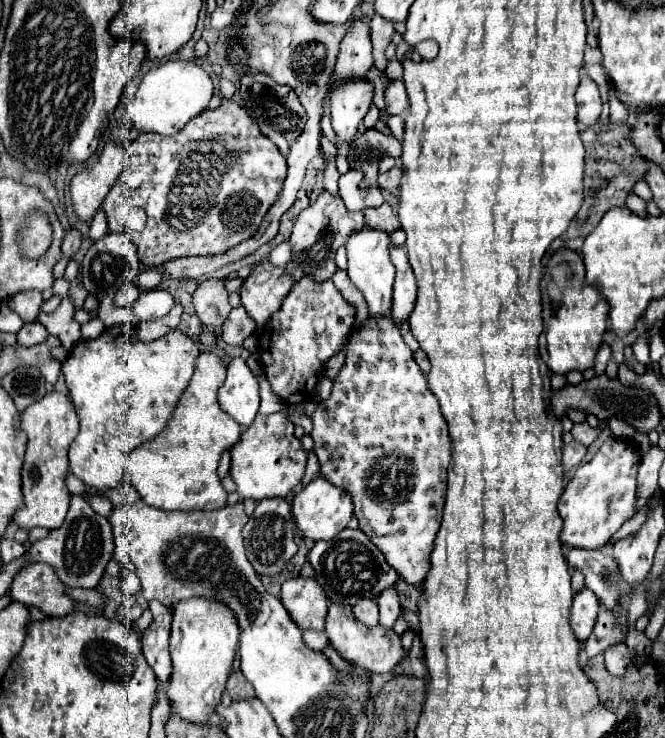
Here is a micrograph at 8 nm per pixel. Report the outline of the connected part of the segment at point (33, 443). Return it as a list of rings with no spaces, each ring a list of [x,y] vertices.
[[[52,391],[22,413],[20,427],[28,435],[28,449],[22,469],[22,491],[26,505],[16,511],[14,523],[24,529],[56,529],[66,519],[70,507],[70,491],[64,479],[68,475],[68,447],[78,435],[80,419],[72,401],[66,395]]]

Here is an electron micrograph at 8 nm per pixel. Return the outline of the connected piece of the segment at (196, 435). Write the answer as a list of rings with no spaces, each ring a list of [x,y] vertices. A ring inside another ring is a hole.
[[[200,353],[196,369],[168,429],[146,441],[126,455],[126,473],[138,489],[142,501],[164,511],[188,509],[222,509],[226,505],[226,491],[216,475],[220,457],[240,439],[240,425],[228,417],[218,405],[218,389],[226,379],[226,363],[216,353]]]

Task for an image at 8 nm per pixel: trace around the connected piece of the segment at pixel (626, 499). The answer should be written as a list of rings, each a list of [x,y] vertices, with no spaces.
[[[610,437],[586,465],[576,469],[558,501],[558,513],[564,521],[560,541],[564,545],[578,549],[602,549],[608,539],[620,529],[620,525],[636,513],[638,465],[640,455],[634,443]]]

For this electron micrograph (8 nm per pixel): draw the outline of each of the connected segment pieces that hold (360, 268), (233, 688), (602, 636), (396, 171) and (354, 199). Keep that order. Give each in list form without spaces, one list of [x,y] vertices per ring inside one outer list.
[[[364,225],[360,231],[352,233],[346,245],[348,255],[348,275],[352,283],[364,293],[370,315],[390,315],[392,301],[392,283],[394,283],[394,265],[390,261],[390,233],[380,231],[372,225]]]
[[[236,653],[234,657],[234,665],[232,665],[232,673],[228,677],[228,685],[226,689],[232,693],[232,699],[234,701],[240,701],[240,699],[246,699],[246,697],[254,697],[254,687],[252,683],[244,677],[242,669],[240,669],[240,657]]]
[[[602,611],[598,615],[592,635],[584,643],[584,653],[586,657],[594,657],[596,653],[604,653],[608,647],[624,643],[624,641],[626,641],[626,629],[618,625],[614,611]]]
[[[392,167],[388,169],[386,173],[380,173],[378,175],[378,185],[386,191],[390,191],[392,195],[398,195],[398,189],[400,189],[400,177],[404,175],[404,171],[400,167]]]
[[[350,169],[348,173],[340,175],[340,181],[338,181],[338,195],[344,199],[346,207],[352,211],[380,207],[384,203],[380,187],[376,187],[376,185],[360,187],[362,179],[364,179],[364,171]]]

